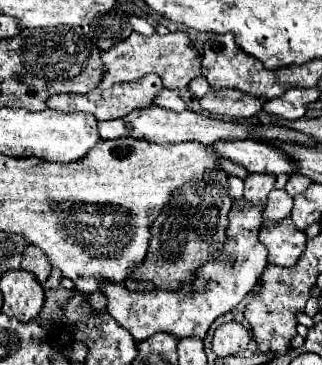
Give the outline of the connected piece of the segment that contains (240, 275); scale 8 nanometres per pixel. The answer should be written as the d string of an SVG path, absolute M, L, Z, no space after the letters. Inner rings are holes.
M245 197L233 199L233 209L229 213L227 223L227 239L223 241L223 249L209 253L207 263L195 269L191 285L183 287L183 291L127 291L123 285L103 281L99 283L101 293L109 301L109 315L127 329L137 343L149 339L157 331L167 331L179 339L183 337L199 337L203 339L211 323L231 311L241 299L253 291L263 269L267 267L267 249L259 241L259 231L263 227L263 203L251 203Z

